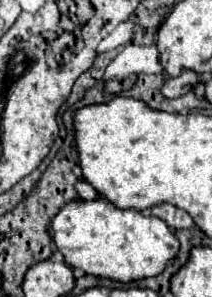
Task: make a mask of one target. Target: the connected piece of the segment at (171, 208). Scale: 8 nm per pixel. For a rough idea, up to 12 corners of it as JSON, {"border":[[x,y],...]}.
{"border":[[159,203],[151,213],[171,229],[189,229],[193,219],[187,211]]}

